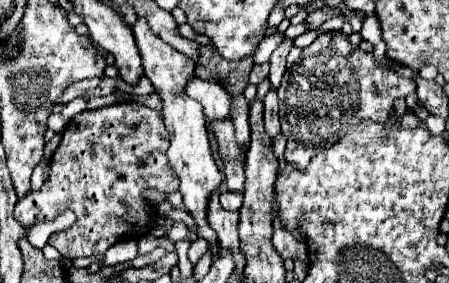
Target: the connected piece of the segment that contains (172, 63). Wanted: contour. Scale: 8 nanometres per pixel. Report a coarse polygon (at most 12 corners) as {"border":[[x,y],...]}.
{"border":[[132,25],[144,73],[164,103],[168,159],[184,207],[216,259],[206,211],[222,175],[202,105],[182,91],[194,61]]}

